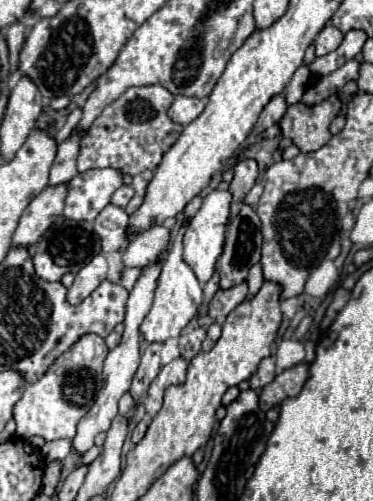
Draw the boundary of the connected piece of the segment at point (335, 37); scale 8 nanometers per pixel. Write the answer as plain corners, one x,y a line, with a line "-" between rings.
330,24
324,26
324,28
318,32
316,40
314,40
314,44
316,44
316,56
324,56
324,54
336,50
336,48
340,46
342,38
344,38
344,34
342,34
338,28
334,28
334,26
330,26

